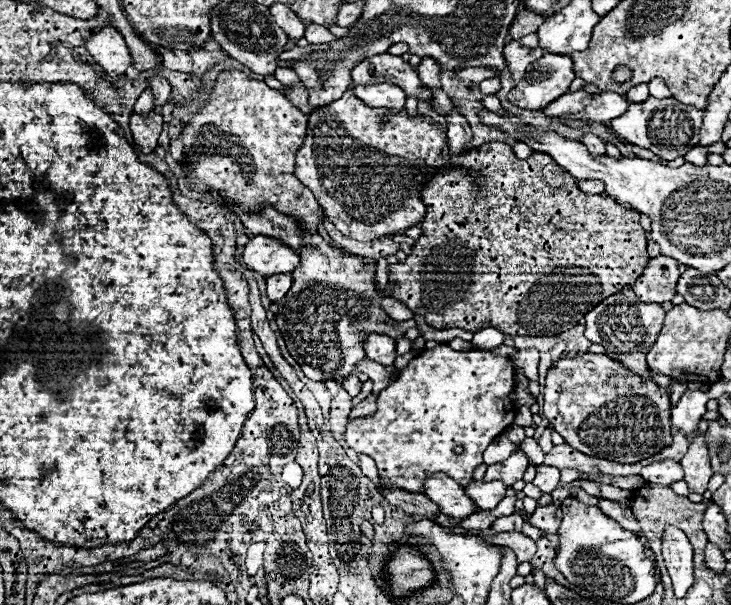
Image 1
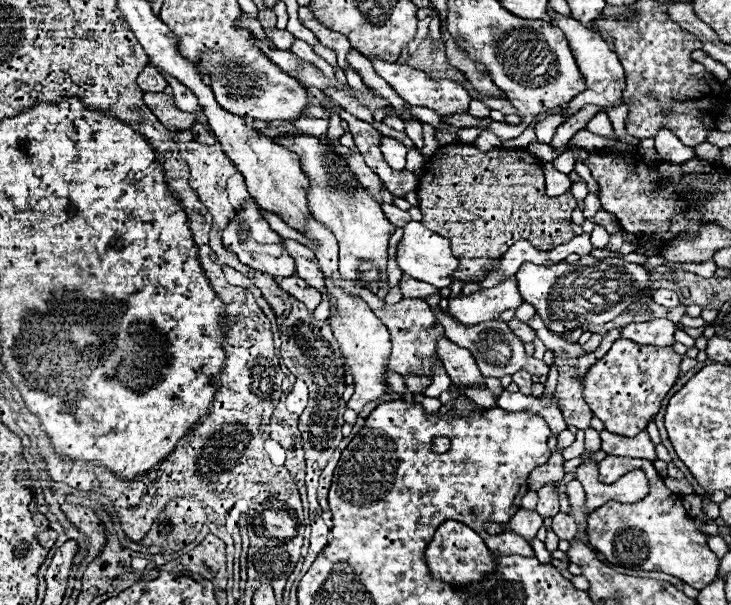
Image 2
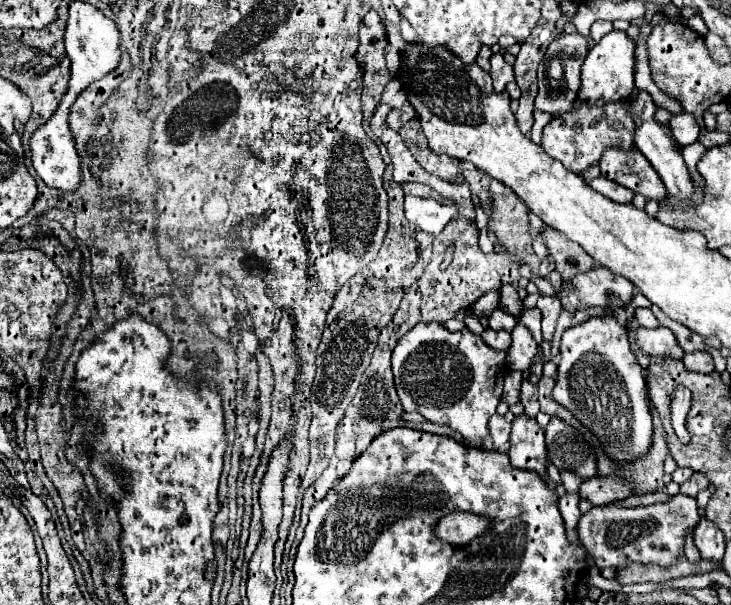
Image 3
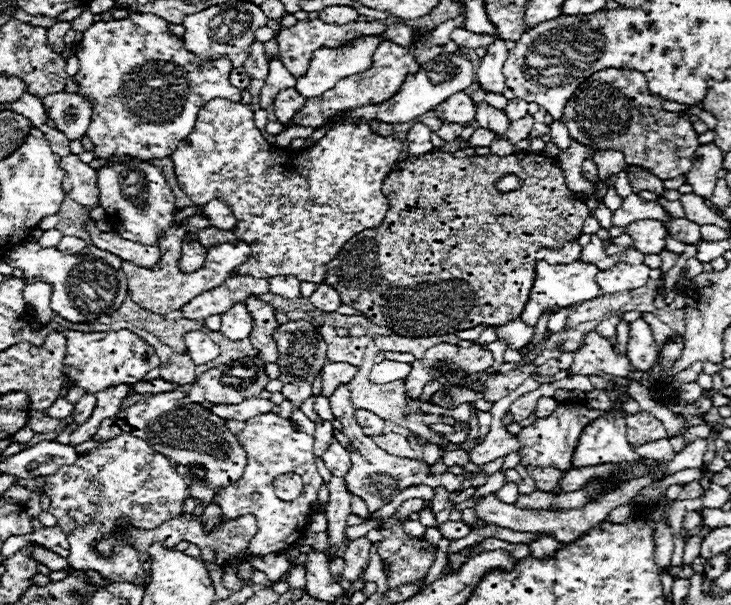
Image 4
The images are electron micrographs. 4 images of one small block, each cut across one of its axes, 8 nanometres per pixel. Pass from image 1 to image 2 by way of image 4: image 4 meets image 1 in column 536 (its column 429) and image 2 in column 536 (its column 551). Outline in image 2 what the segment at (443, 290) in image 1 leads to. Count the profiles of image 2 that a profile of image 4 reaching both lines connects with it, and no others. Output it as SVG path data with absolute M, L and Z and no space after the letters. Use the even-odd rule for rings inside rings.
M462 142L446 144L438 148L424 164L416 194L420 202L418 208L422 212L422 224L428 226L430 230L436 230L440 236L452 242L454 256L460 262L458 270L452 276L454 282L458 280L480 282L488 274L492 264L498 258L502 258L502 254L516 240L528 240L532 246L540 250L550 250L570 242L574 236L570 224L570 216L576 206L574 196L566 192L556 198L547 197L542 160L532 156L526 148L516 148L516 150L496 148L490 152L480 152L472 144L462 144Z

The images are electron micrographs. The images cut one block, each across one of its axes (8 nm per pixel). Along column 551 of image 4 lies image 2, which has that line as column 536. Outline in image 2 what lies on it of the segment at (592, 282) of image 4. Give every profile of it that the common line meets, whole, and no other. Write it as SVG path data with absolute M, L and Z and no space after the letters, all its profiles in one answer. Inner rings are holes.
M584 256L574 264L566 264L562 260L554 266L526 262L520 266L516 280L522 300L532 304L538 316L544 320L546 328L556 334L572 332L584 326L586 322L610 322L616 316L620 316L626 310L626 306L638 302L642 296L650 296L652 286L652 276L644 266L626 262L616 256Z

